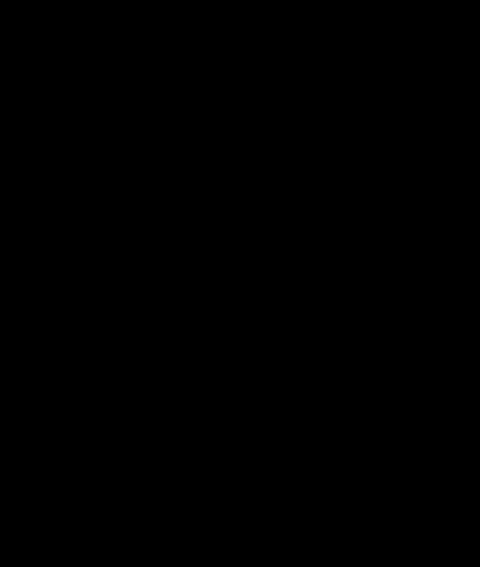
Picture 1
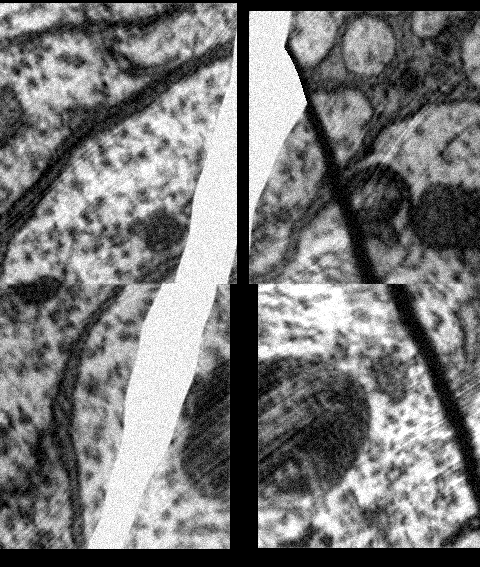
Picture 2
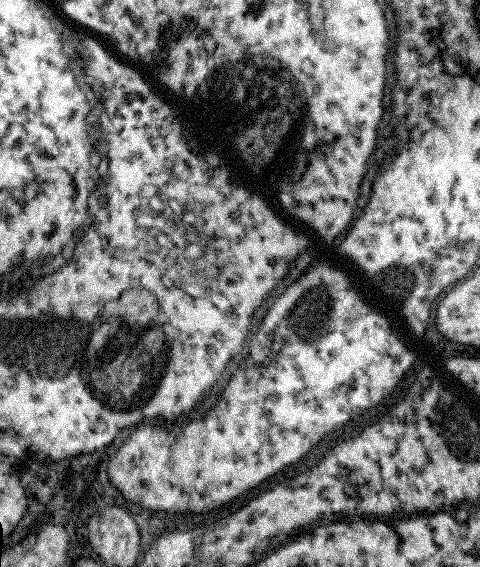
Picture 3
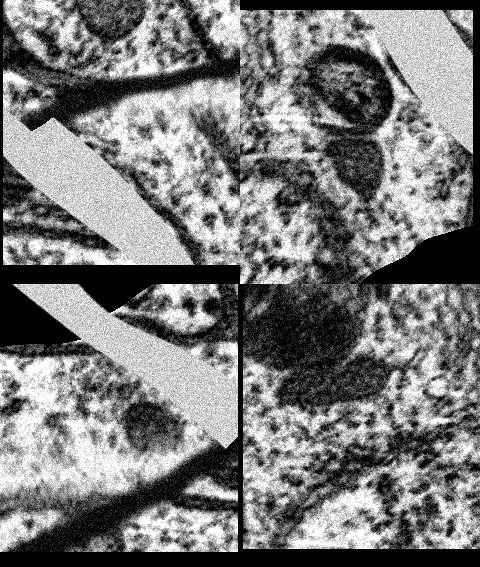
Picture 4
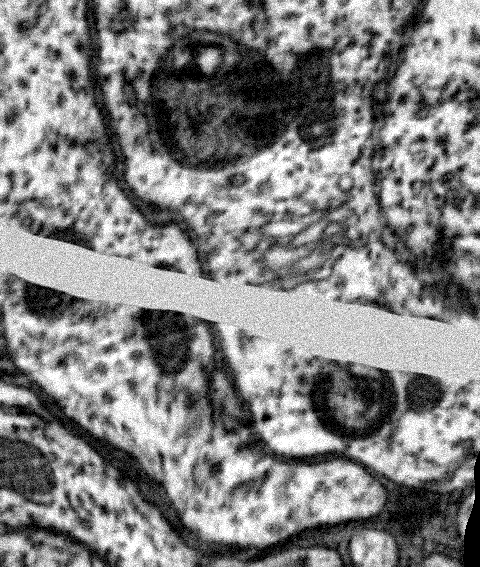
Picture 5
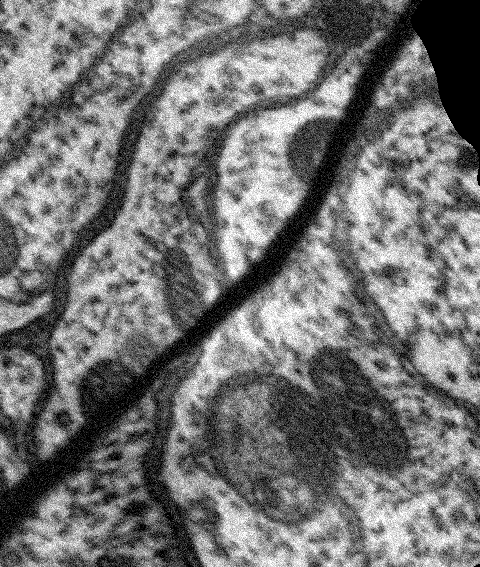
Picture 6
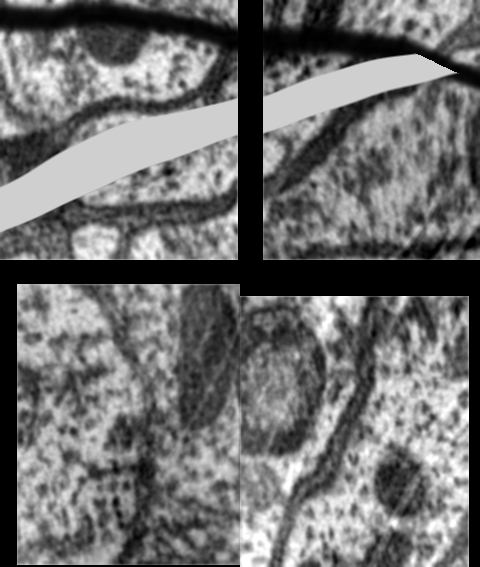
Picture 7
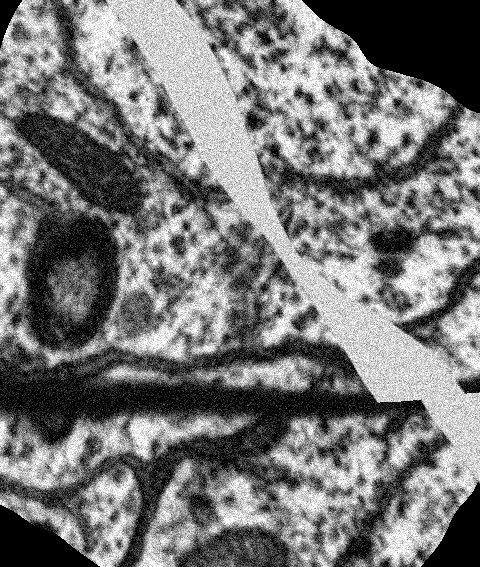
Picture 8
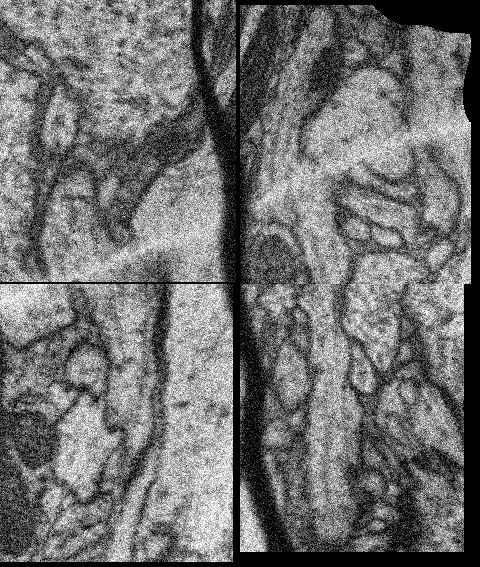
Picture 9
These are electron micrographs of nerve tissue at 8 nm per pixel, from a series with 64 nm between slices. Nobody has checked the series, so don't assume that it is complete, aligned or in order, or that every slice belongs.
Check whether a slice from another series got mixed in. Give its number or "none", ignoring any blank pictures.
9

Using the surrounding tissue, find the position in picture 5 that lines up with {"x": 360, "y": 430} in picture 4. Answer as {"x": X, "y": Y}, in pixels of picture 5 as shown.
{"x": 365, "y": 107}

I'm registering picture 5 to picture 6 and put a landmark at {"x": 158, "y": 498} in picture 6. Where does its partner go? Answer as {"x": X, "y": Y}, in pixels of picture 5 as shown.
{"x": 96, "y": 54}

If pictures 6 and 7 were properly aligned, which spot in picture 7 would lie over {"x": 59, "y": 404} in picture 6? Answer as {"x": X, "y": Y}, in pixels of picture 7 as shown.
{"x": 423, "y": 564}

